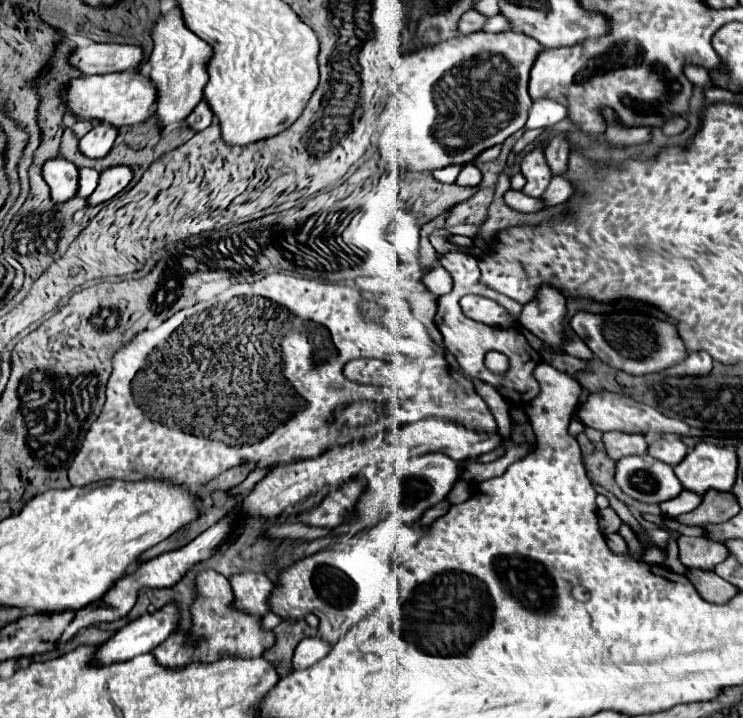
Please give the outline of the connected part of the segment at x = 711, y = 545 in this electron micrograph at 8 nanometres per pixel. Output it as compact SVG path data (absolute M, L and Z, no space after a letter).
M679 536L679 560L687 568L699 570L713 570L719 562L727 558L727 548L715 542L707 542L705 538L691 538Z

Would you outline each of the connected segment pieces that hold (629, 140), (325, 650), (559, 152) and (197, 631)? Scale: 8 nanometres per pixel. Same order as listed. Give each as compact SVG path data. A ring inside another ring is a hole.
M603 108L603 118L607 124L605 138L611 146L631 146L631 144L641 144L641 142L649 140L649 134L651 134L649 128L645 128L645 126L639 126L639 128L637 126L635 128L623 126L611 108Z
M319 636L315 638L305 638L303 642L299 642L299 646L295 648L295 654L291 660L293 670L305 670L309 666L313 666L317 660L325 658L329 654L331 646L327 642L321 642Z
M557 134L551 138L547 146L547 164L553 170L553 176L561 176L567 170L567 158L569 158L569 140L563 134Z
M203 570L195 576L195 586L197 586L197 596L191 604L193 626L191 626L189 634L185 634L177 628L163 644L159 644L151 652L159 666L183 668L183 666L189 666L193 662L211 664L211 662L217 662L229 654L235 658L259 658L259 656L263 656L265 650L269 650L275 644L275 632L262 630L259 616L235 610L231 606L235 598L233 598L233 590L229 586L229 580L225 576L221 576L213 570ZM191 640L199 640L199 643L192 642L190 644Z

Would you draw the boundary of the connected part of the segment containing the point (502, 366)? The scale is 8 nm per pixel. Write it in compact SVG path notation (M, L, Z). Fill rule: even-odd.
M491 352L491 354L487 354L487 358L485 358L485 366L487 366L489 370L495 370L497 374L501 374L501 372L507 370L509 362L507 362L507 358L505 358L503 354L499 354L499 352Z

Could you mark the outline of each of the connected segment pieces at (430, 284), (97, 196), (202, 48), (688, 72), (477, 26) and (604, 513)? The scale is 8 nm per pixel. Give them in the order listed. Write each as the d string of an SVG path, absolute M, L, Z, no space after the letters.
M435 266L433 270L425 272L423 274L423 280L421 280L435 296L443 296L451 290L451 276L441 268L441 266Z
M111 166L111 168L107 168L107 170L101 172L99 186L87 198L87 202L91 202L91 206L103 204L111 196L117 196L123 188L127 188L127 184L131 180L133 180L133 170L129 166Z
M179 8L161 16L153 28L155 48L149 56L149 78L157 90L157 110L155 120L159 128L167 128L173 122L185 122L193 108L203 98L203 88L207 84L207 60L211 58L211 46L207 46L199 36L185 28Z
M687 64L684 67L684 74L690 82L701 88L714 87L711 79L709 78L708 71L703 67L693 64Z
M467 10L467 12L461 16L461 20L459 20L459 24L457 24L457 30L459 30L459 34L471 34L471 32L477 32L477 30L481 30L481 26L483 26L485 20L487 20L487 18L481 16L479 12Z
M605 508L605 510L599 510L599 528L603 534L609 534L609 532L617 532L621 526L621 518L615 514L613 508Z

